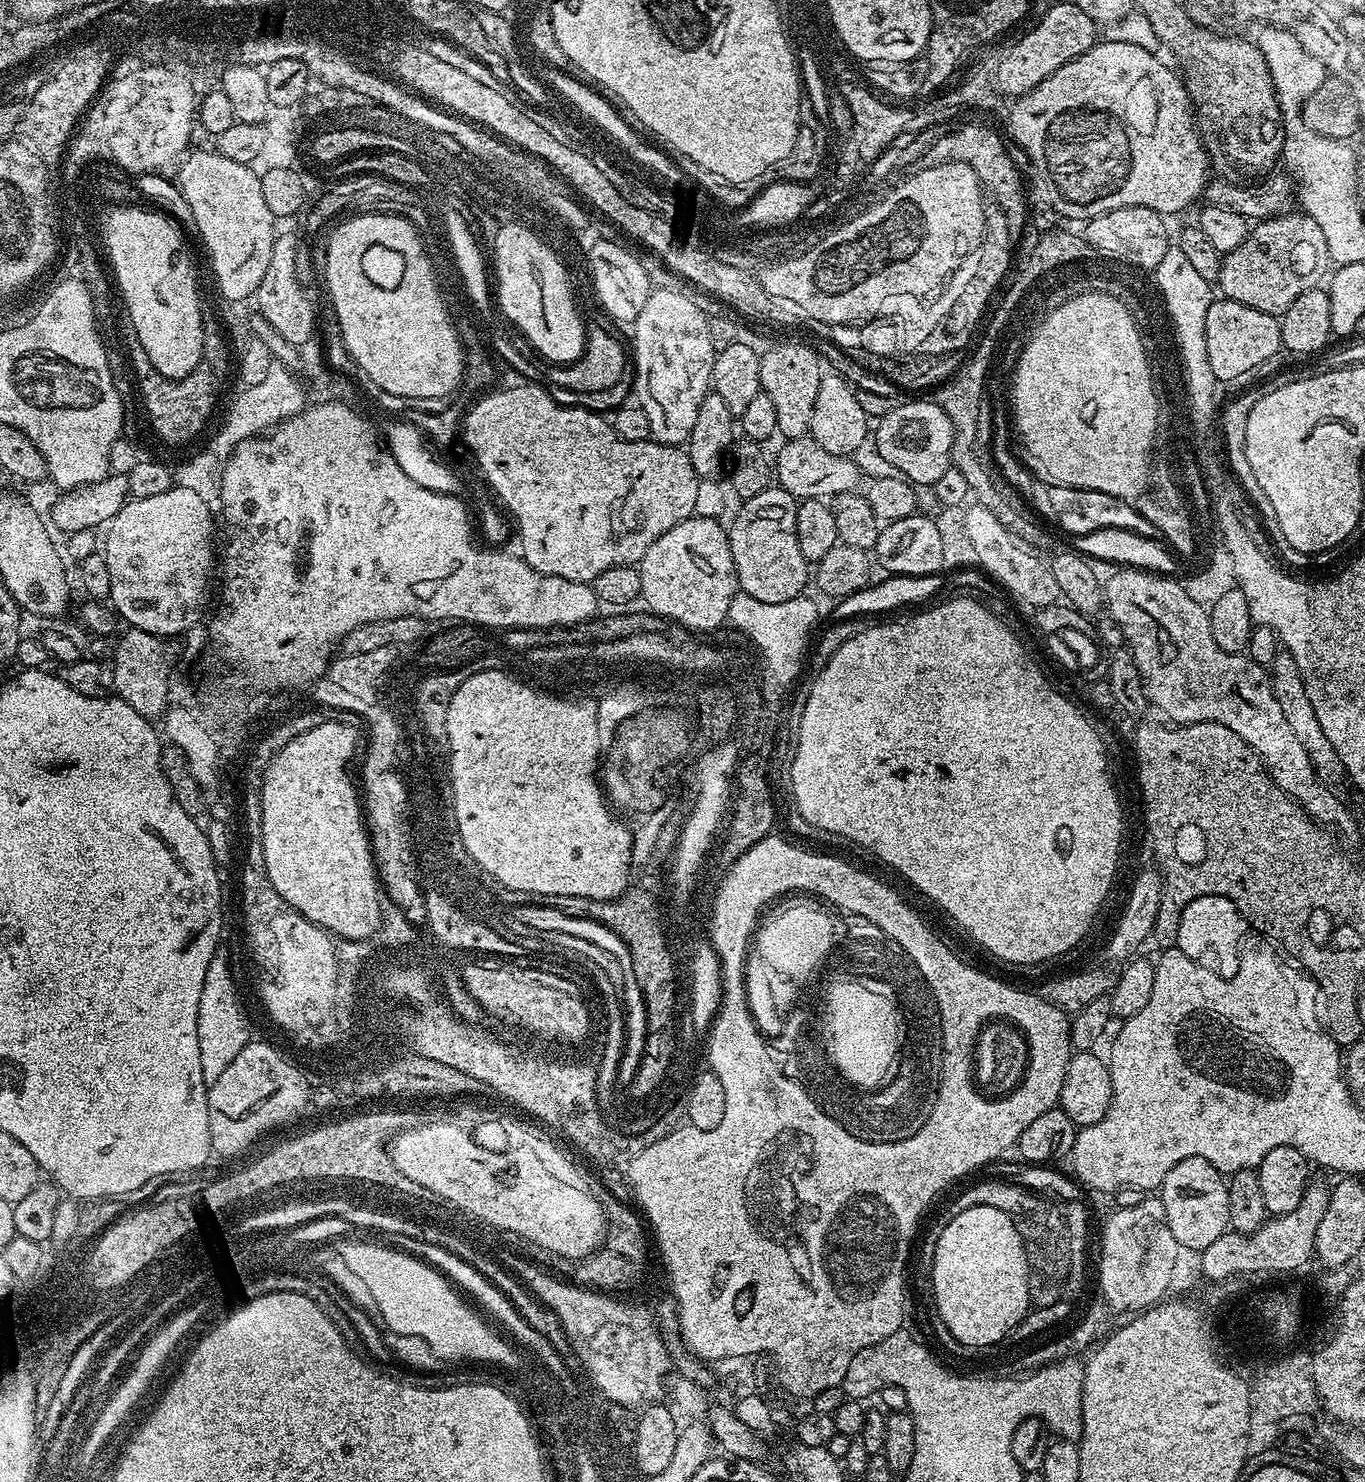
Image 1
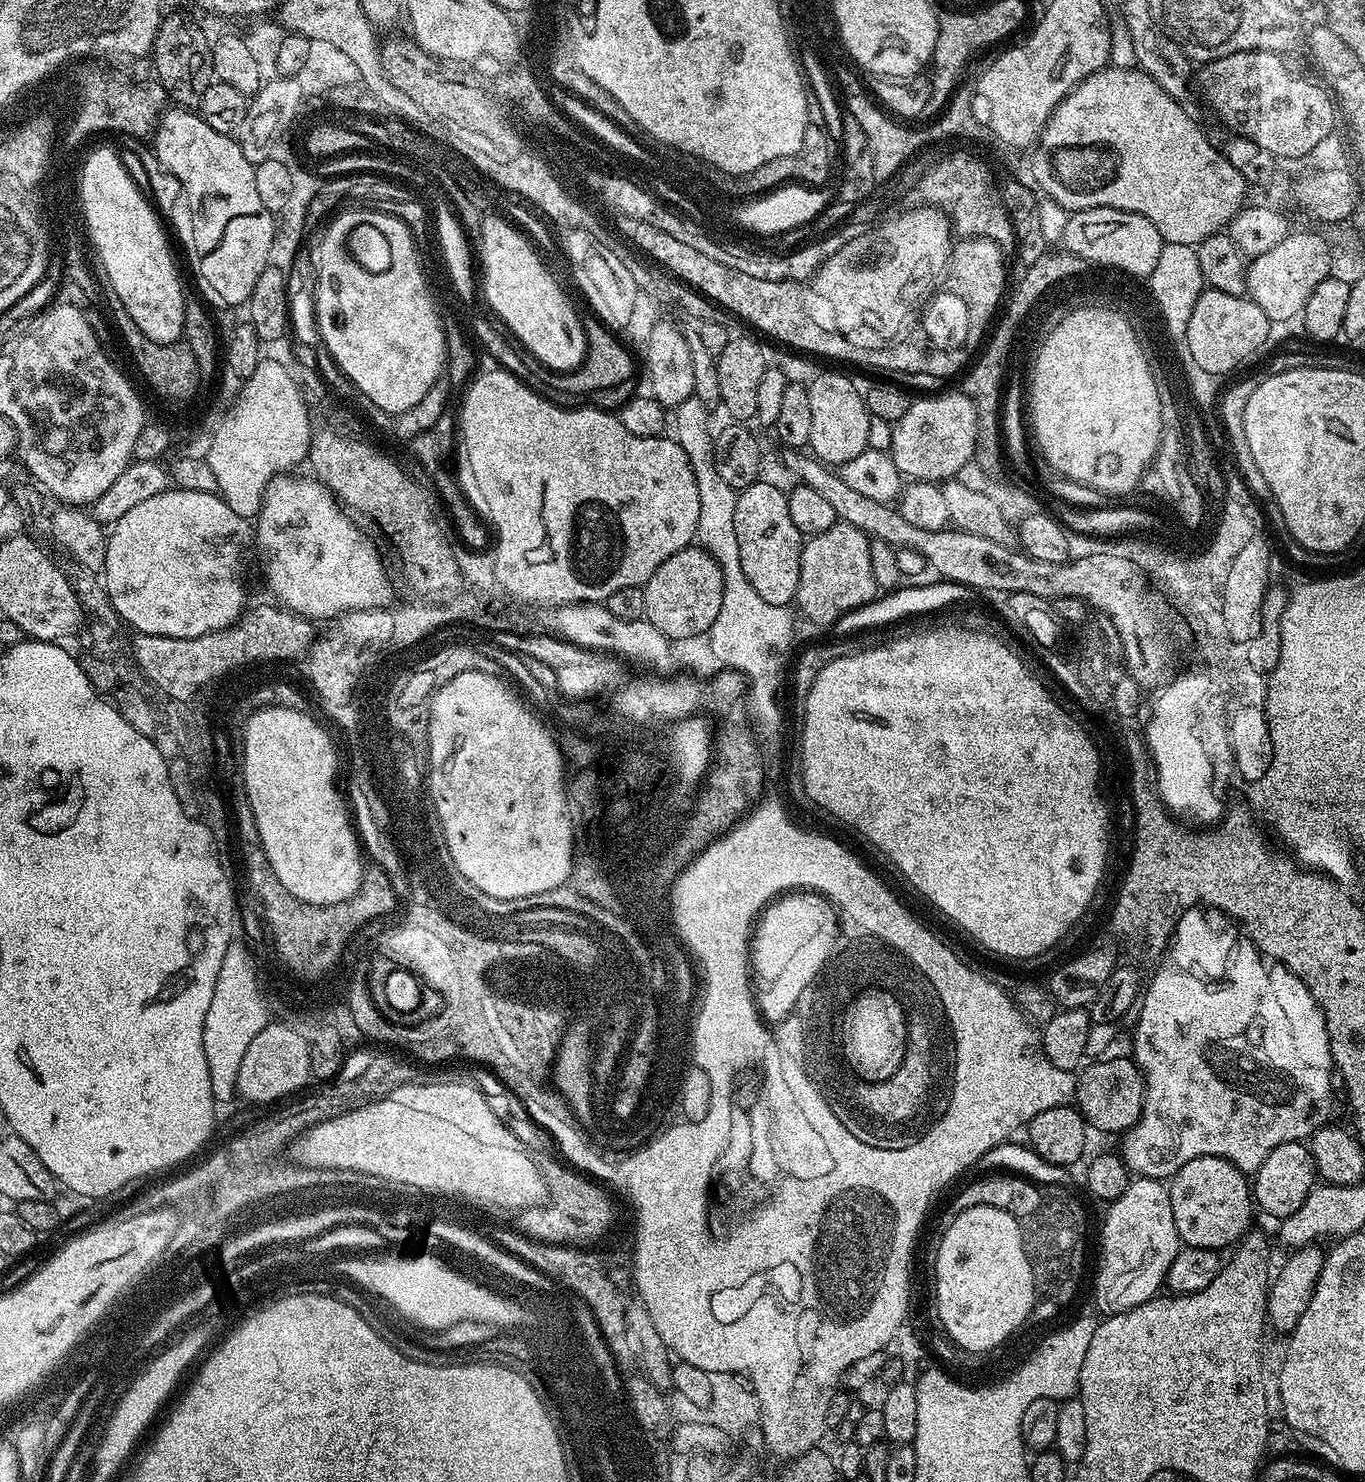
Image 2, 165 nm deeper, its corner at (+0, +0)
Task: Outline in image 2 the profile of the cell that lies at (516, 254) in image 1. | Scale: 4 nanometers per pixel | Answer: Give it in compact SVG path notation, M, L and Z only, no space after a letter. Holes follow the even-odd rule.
M486 222L478 264L484 267L483 299L498 310L499 319L524 343L523 351L529 357L544 356L545 362L554 365L554 372L571 372L584 361L584 326L577 309L562 302L556 285L530 258L512 228L502 222Z

